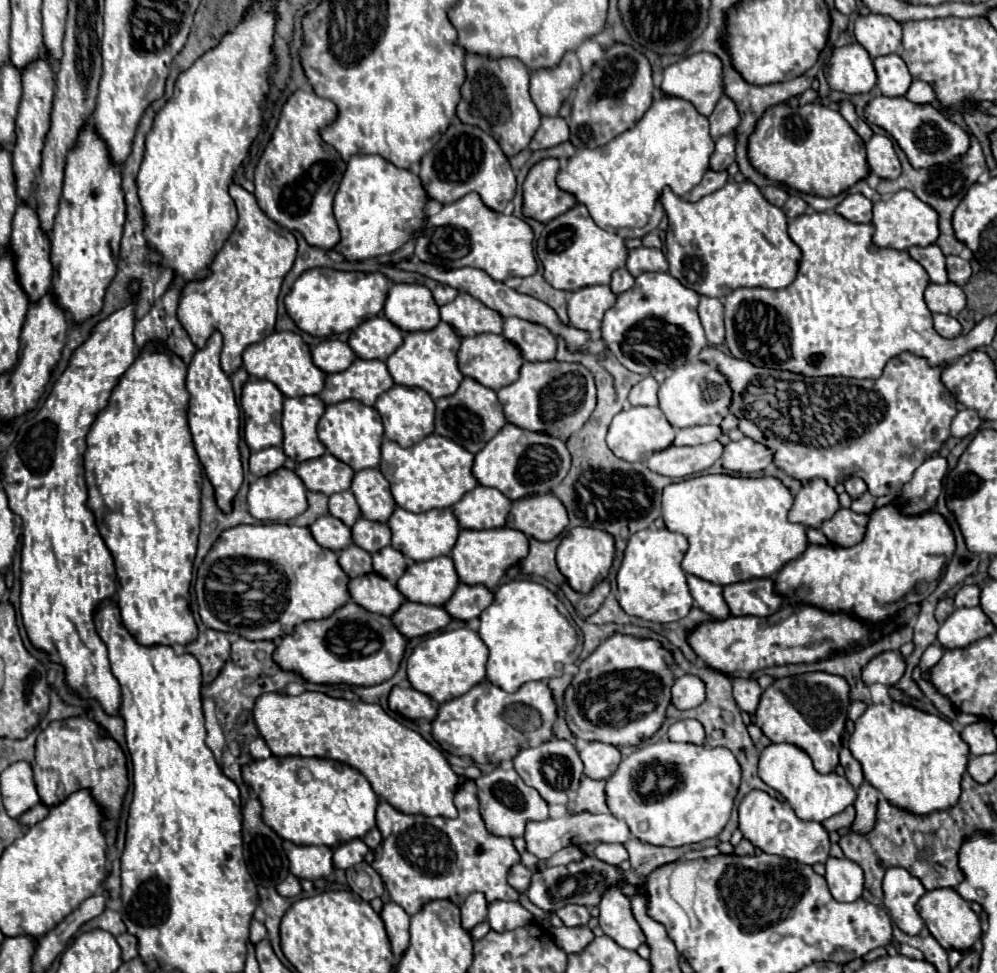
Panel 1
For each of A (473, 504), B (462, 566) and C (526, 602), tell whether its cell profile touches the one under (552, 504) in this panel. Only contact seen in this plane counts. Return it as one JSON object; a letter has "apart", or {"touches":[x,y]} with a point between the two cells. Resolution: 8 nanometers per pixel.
{"A":{"touches":[508,513]},"B":{"touches":[519,530]},"C":"apart"}

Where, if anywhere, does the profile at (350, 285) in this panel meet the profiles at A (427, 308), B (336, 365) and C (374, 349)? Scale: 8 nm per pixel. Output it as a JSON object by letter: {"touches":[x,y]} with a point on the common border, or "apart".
{"A":{"touches":[386,296]},"B":{"touches":[329,337]},"C":{"touches":[362,321]}}

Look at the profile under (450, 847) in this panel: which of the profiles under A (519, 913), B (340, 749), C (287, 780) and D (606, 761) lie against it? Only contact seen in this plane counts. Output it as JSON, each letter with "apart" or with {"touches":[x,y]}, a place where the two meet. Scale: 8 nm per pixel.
{"A":{"touches":[503,900]},"B":{"touches":[426,815]},"C":{"touches":[375,812]},"D":"apart"}

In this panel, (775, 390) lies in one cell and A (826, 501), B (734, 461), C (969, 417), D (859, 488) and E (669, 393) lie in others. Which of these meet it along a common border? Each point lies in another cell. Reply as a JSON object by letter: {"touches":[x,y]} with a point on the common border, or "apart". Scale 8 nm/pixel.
{"A":{"touches":[820,478]},"B":{"touches":[765,445]},"C":{"touches":[952,419]},"D":{"touches":[859,477]},"E":{"touches":[723,375]}}

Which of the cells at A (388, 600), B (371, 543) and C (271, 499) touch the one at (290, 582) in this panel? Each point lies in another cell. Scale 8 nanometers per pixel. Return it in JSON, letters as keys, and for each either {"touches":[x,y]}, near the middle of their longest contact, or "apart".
{"A":{"touches":[349,589]},"B":"apart","C":{"touches":[275,522]}}

